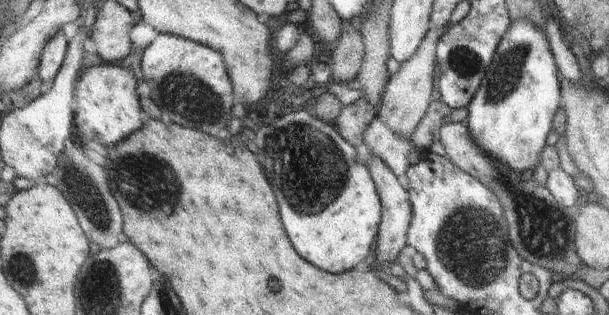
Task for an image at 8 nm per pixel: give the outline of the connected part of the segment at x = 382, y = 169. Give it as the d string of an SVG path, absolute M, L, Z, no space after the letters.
M375 154L366 155L367 168L371 172L371 178L375 182L378 188L379 198L383 205L383 212L381 217L381 224L379 224L379 236L378 243L376 244L376 252L373 256L373 265L387 269L395 261L395 258L399 256L401 248L408 244L405 240L405 234L407 232L407 226L409 226L409 220L411 218L411 208L409 208L409 200L407 200L407 192L401 188L397 176L394 174L393 170L383 162L381 157Z

